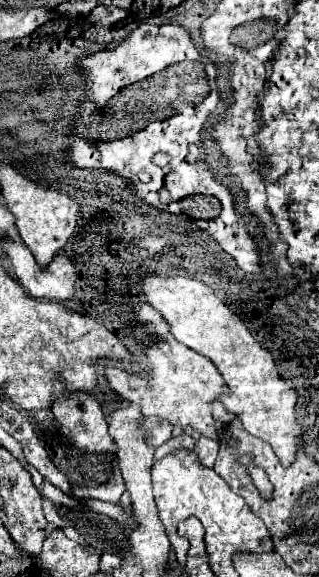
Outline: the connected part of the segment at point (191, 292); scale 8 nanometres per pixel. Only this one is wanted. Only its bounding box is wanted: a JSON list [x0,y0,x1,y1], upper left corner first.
[140,276,302,466]

